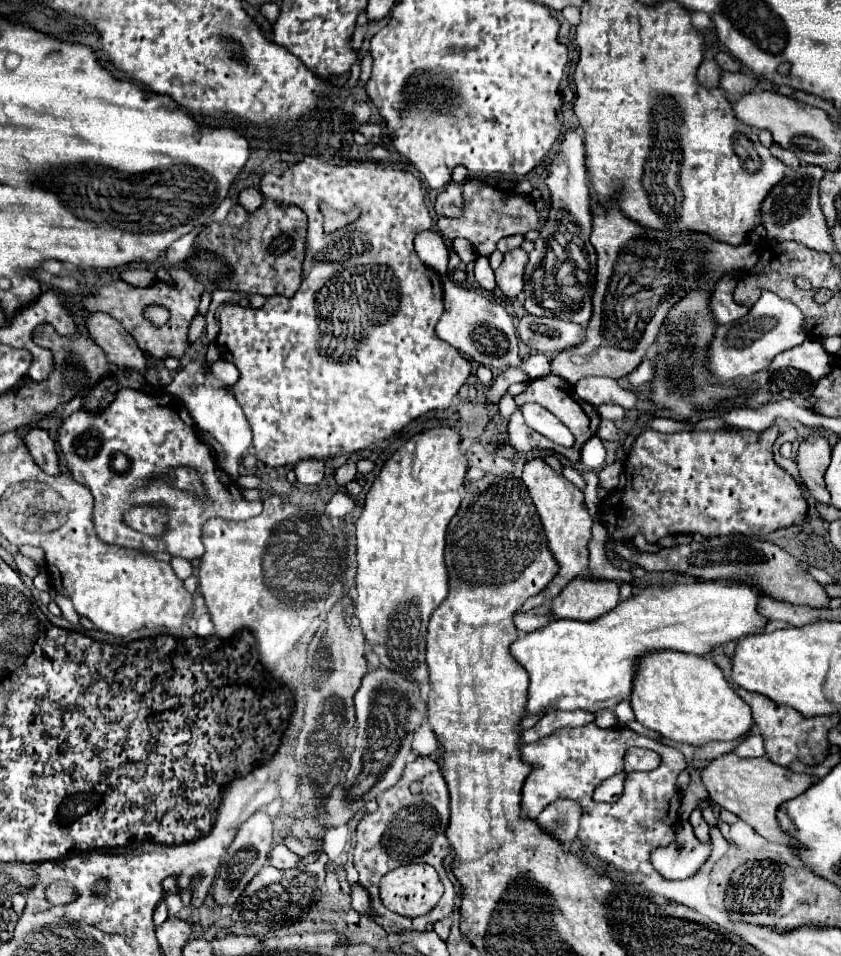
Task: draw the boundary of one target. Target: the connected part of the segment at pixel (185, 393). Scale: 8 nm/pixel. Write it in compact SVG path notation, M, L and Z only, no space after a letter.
M200 354L196 360L192 360L188 366L184 366L180 370L180 374L174 378L174 382L168 386L168 392L176 398L182 400L182 404L188 408L190 416L194 418L196 426L200 430L210 432L226 450L226 460L220 464L222 470L232 476L234 480L238 478L238 466L242 456L246 454L246 450L252 444L252 430L244 418L244 412L240 408L240 404L236 402L236 398L230 392L230 386L218 378L208 378L206 374L200 374L202 366L204 366L206 358Z

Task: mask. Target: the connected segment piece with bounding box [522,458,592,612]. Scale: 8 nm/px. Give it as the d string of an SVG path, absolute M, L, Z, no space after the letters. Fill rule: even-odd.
M530 458L524 464L524 474L522 480L532 496L532 502L538 510L546 540L548 540L548 548L554 556L554 560L558 562L560 570L554 576L554 580L534 598L530 598L522 610L528 612L540 604L550 604L554 600L554 596L558 596L558 592L570 582L574 580L578 574L582 574L588 566L588 540L590 540L590 528L592 528L592 516L588 514L588 508L584 506L584 494L582 490L578 490L572 482L568 482L564 476L556 474L544 460L540 458Z

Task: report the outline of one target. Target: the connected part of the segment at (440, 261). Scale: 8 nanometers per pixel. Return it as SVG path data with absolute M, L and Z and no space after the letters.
M426 230L420 232L414 240L414 248L418 258L428 264L430 268L434 268L440 274L446 274L448 268L448 246L444 238L434 230Z

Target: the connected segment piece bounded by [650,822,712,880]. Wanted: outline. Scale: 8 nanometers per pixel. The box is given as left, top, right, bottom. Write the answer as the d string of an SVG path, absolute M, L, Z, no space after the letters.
M682 822L676 830L676 840L652 852L650 864L666 880L686 880L708 860L710 852L712 844L702 844L694 836L690 822Z

